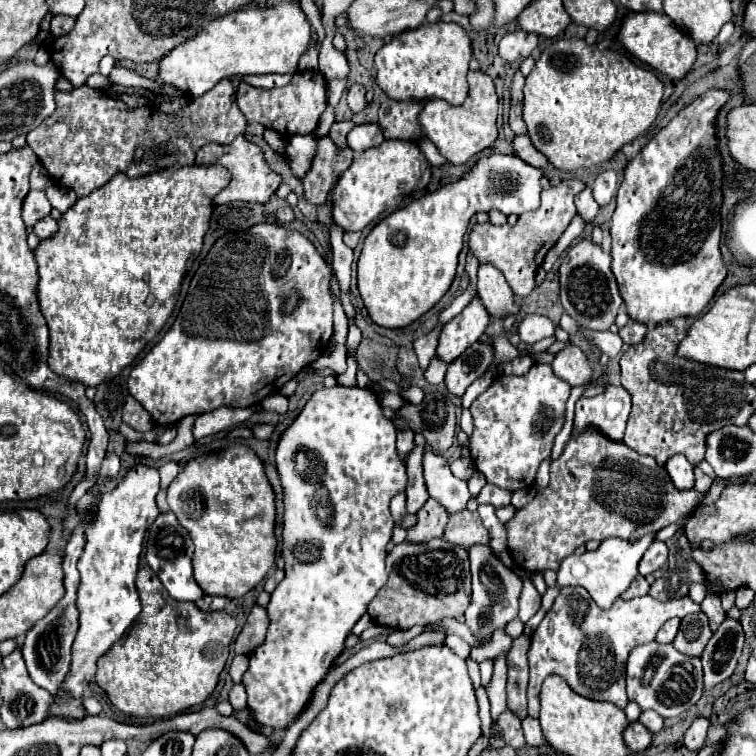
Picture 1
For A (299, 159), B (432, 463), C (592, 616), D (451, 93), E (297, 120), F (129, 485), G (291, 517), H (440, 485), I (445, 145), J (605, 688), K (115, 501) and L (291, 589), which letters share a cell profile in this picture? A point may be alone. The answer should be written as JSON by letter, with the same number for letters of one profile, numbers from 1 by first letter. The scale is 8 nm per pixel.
{"A":1,"B":2,"C":3,"D":4,"E":5,"F":6,"G":7,"H":2,"I":8,"J":3,"K":6,"L":7}

